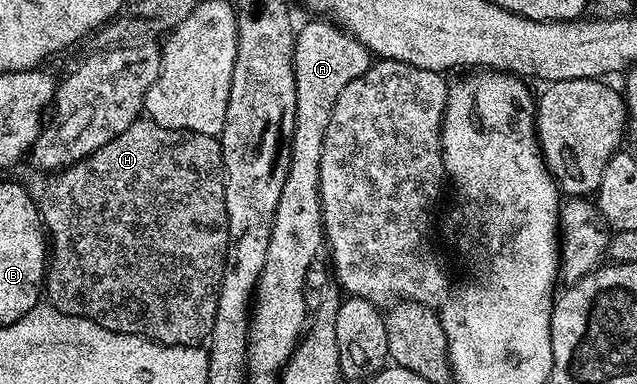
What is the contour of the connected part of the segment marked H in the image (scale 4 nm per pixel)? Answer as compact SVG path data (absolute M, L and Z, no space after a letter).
M139 118L132 122L132 126L128 126L128 130L124 130L124 134L116 134L116 138L112 138L112 142L100 146L100 150L88 154L80 162L73 164L71 168L63 168L62 171L53 173L47 180L50 181L47 182L46 189L42 192L42 200L40 196L40 215L45 231L48 233L48 267L44 281L44 296L50 305L69 316L83 316L84 318L88 318L92 322L96 322L113 332L144 336L148 340L157 340L159 344L201 345L209 337L212 326L214 325L216 306L218 305L218 287L222 284L222 275L226 273L226 248L230 245L230 227L228 226L228 214L226 213L226 175L224 174L224 166L222 165L221 139L217 136L196 134L188 130L172 130L171 128L164 127L163 124L157 124L149 118Z

